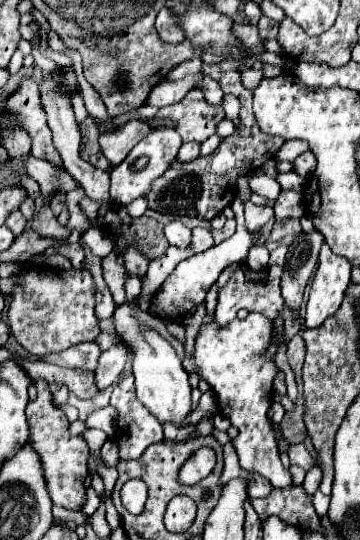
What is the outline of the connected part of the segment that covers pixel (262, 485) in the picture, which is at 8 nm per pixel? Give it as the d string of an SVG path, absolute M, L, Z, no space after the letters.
M263 477L253 479L253 481L249 483L250 499L264 498L265 495L271 495L271 493L273 493L273 485L271 485L267 479L263 479Z

